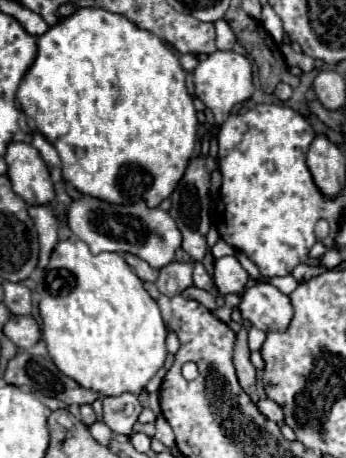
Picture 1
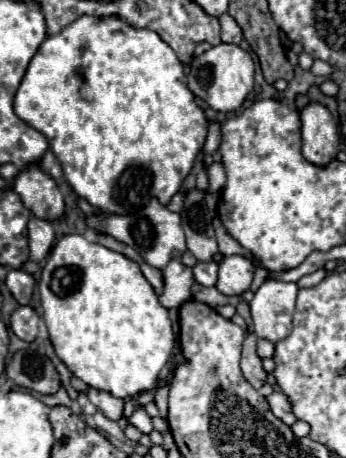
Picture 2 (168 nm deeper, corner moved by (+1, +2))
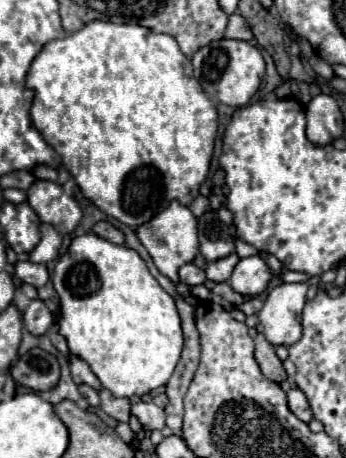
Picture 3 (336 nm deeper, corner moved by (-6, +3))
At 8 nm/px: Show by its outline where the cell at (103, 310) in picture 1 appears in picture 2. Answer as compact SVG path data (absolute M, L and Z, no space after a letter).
M66 235L54 245L42 269L38 289L50 341L72 375L114 397L134 397L156 385L158 373L172 355L174 331L168 309L160 305L158 295L136 261L106 249L100 243L92 243L84 235Z

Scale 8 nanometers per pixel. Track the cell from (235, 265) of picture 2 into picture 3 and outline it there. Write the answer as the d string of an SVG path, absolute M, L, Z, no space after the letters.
M249 256L237 262L229 278L229 284L235 292L243 296L257 296L267 288L271 278L273 278L273 272L265 264L265 260L261 256Z

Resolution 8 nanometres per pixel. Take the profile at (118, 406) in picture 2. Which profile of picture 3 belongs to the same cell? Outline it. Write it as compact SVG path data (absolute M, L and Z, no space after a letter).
M71 356L69 368L71 368L71 376L73 376L75 384L87 384L87 386L95 388L97 392L101 390L101 382L97 380L97 376L91 372L91 368L83 360L79 360L77 356Z

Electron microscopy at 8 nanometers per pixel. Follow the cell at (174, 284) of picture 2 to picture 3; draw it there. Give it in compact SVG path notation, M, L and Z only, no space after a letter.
M183 264L179 268L179 278L181 282L189 284L189 286L195 286L195 284L203 284L205 282L205 270L197 268L195 264Z

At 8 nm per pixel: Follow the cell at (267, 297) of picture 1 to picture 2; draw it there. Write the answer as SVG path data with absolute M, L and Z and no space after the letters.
M266 279L250 301L252 329L260 339L282 341L292 331L292 313L298 295L296 283Z

